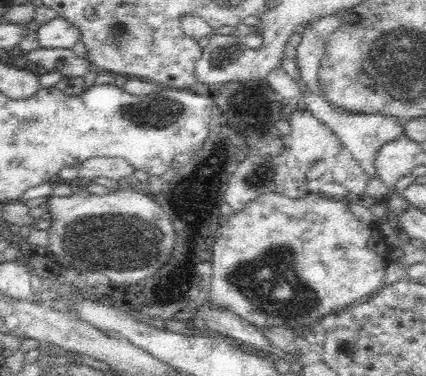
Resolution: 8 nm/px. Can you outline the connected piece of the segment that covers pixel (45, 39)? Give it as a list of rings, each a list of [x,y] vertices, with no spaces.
[[[59,16],[42,24],[36,33],[41,48],[67,50],[73,48],[79,40],[79,29]]]

